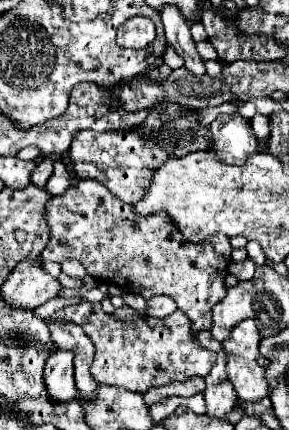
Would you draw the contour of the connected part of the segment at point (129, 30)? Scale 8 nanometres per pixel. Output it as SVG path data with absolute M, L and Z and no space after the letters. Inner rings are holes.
M137 16L125 22L119 32L117 32L117 44L123 48L133 48L133 50L145 50L151 46L155 40L155 26L151 20Z

